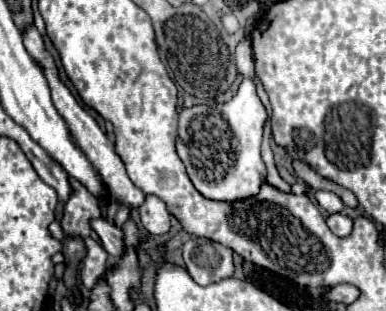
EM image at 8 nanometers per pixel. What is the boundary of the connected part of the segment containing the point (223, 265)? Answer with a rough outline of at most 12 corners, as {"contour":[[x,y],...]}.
{"contour":[[187,241],[183,261],[195,283],[233,275],[231,249]]}

